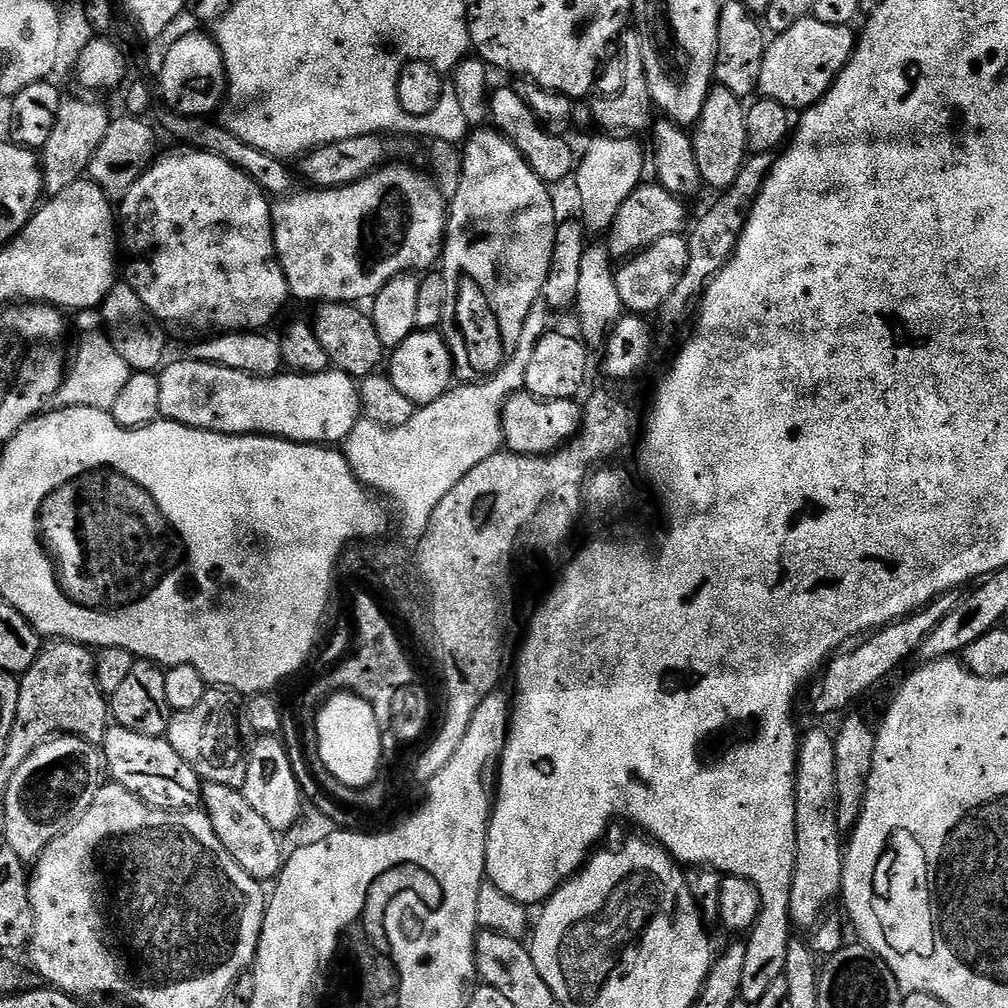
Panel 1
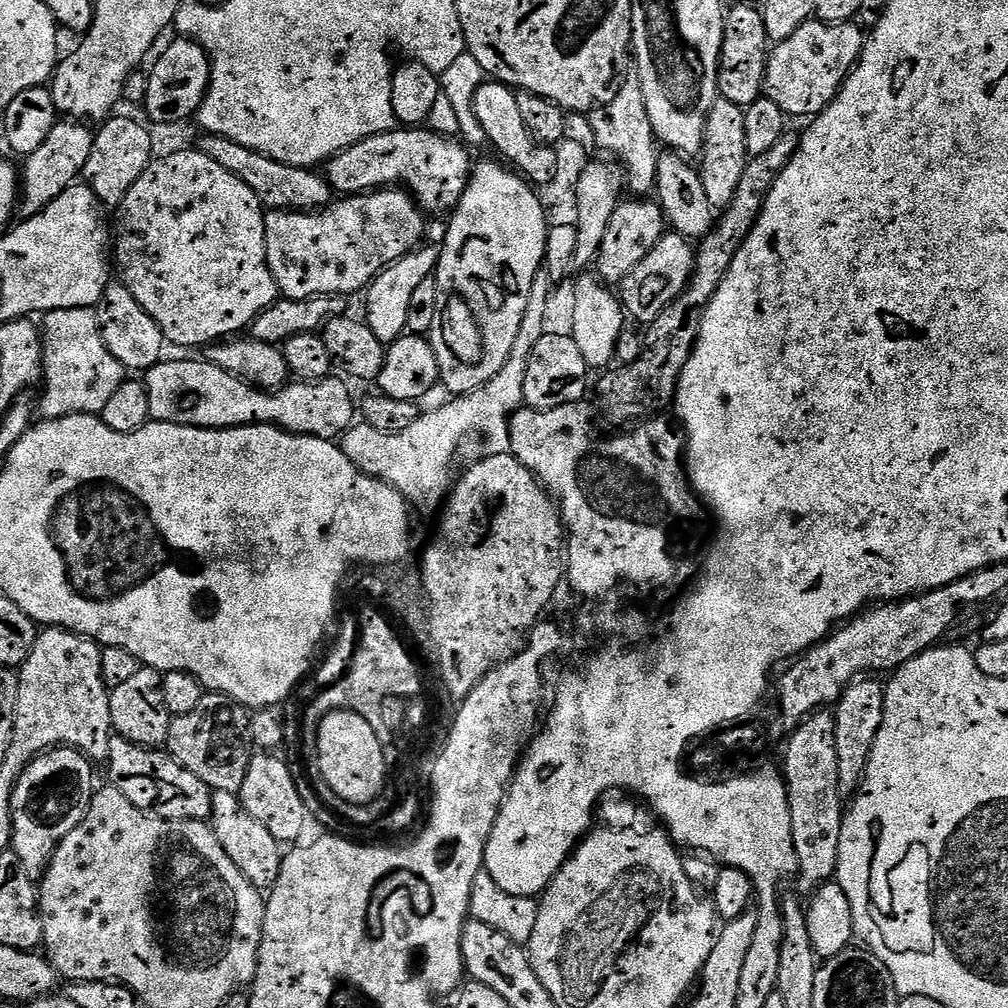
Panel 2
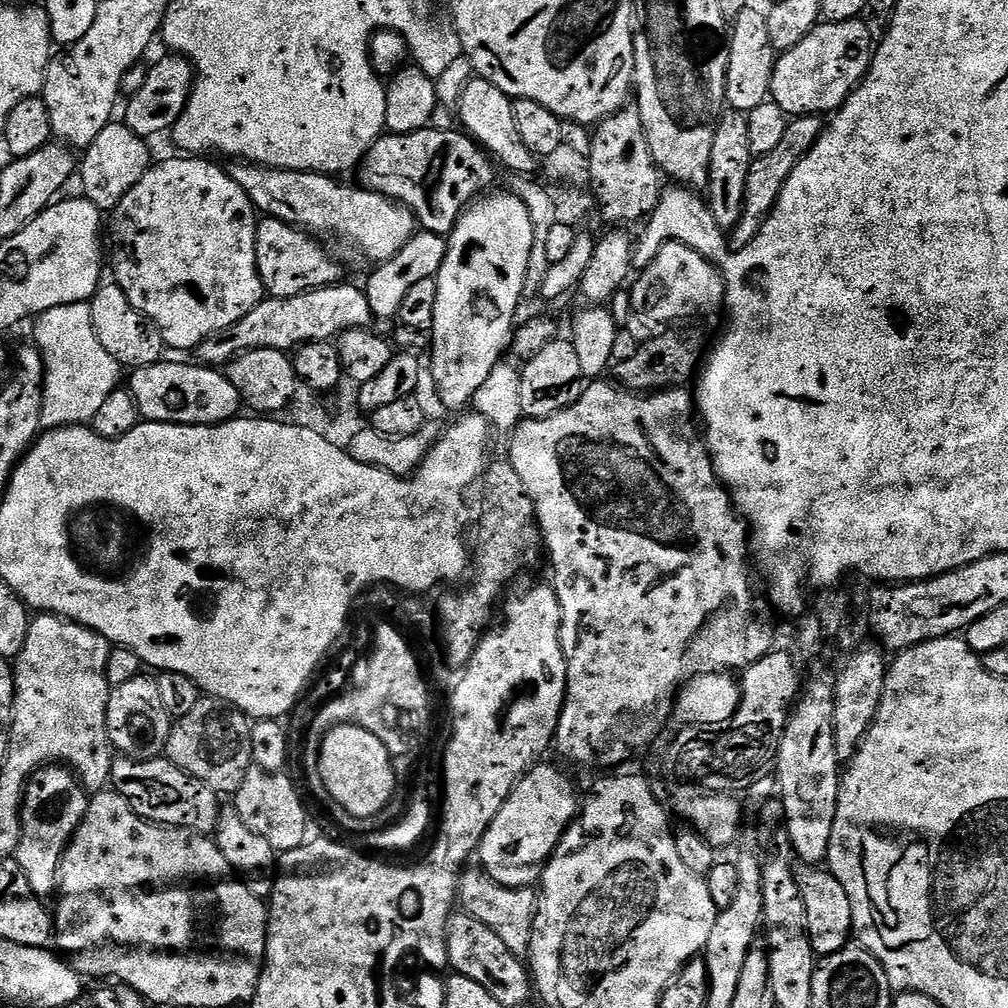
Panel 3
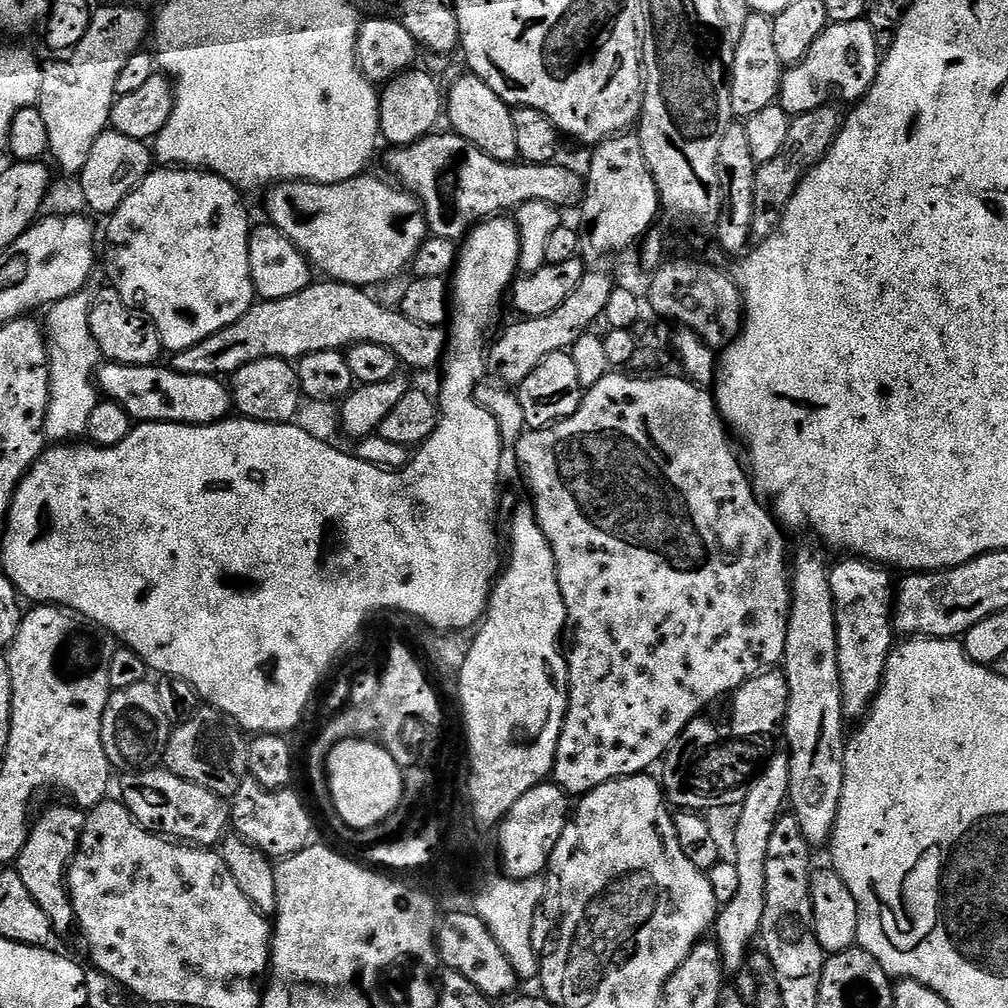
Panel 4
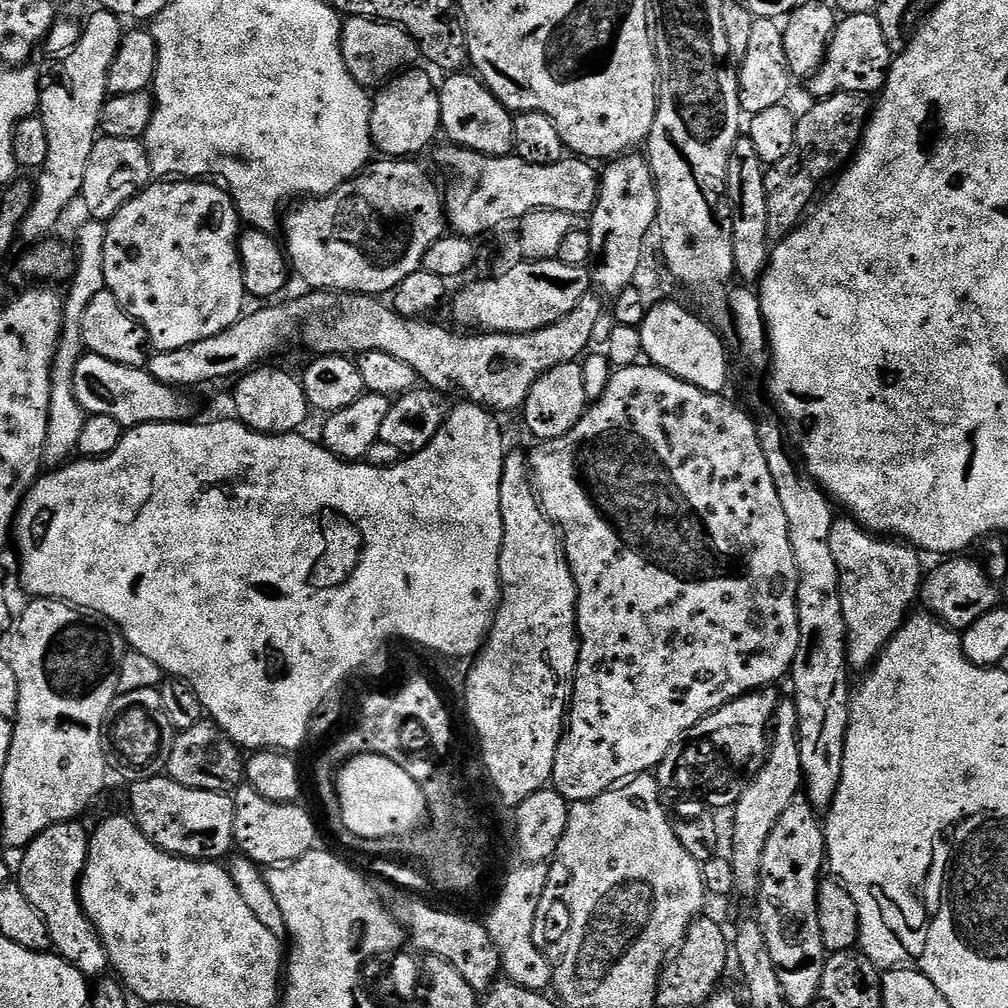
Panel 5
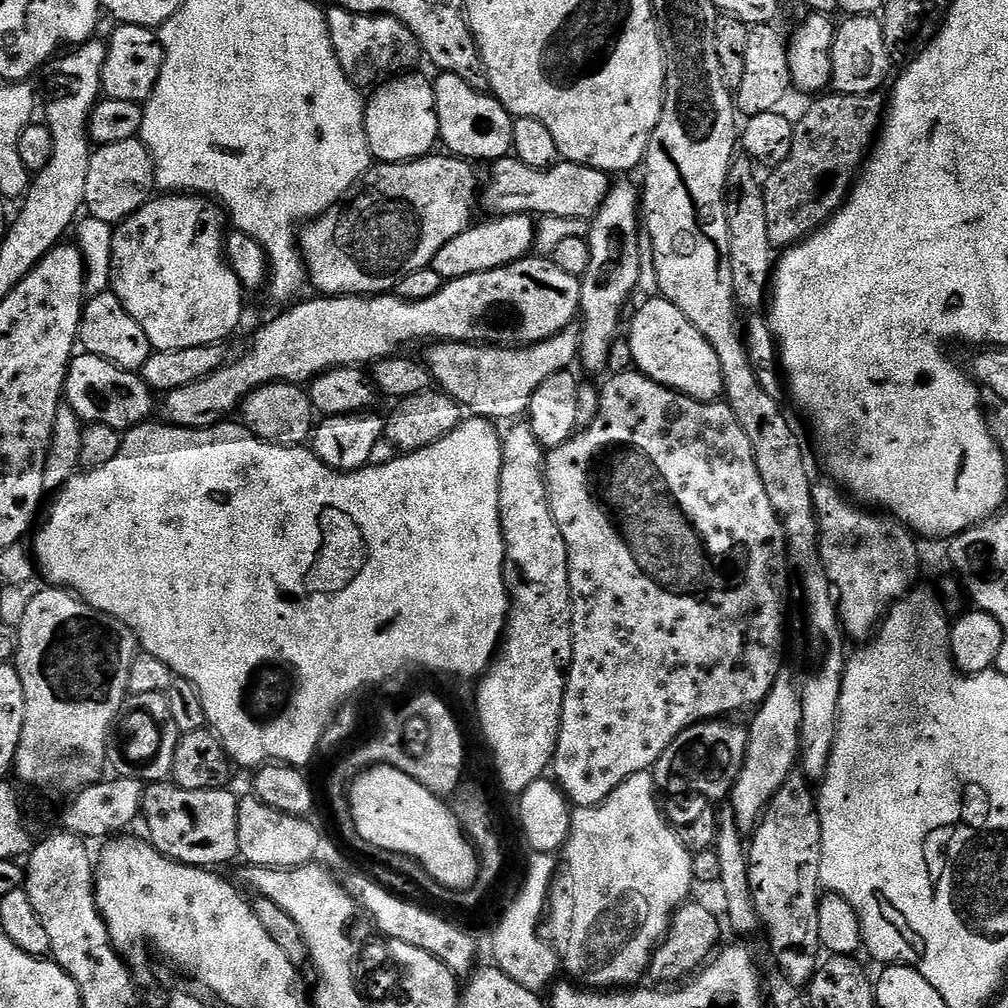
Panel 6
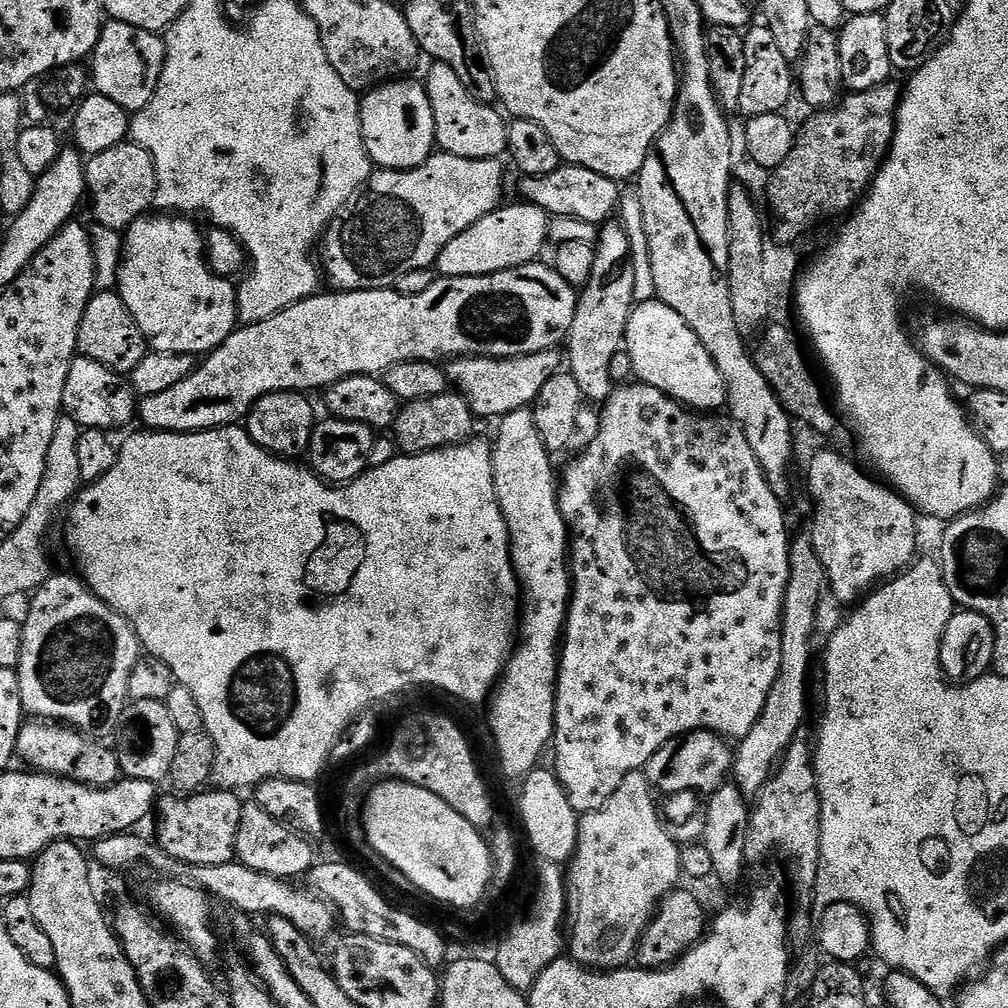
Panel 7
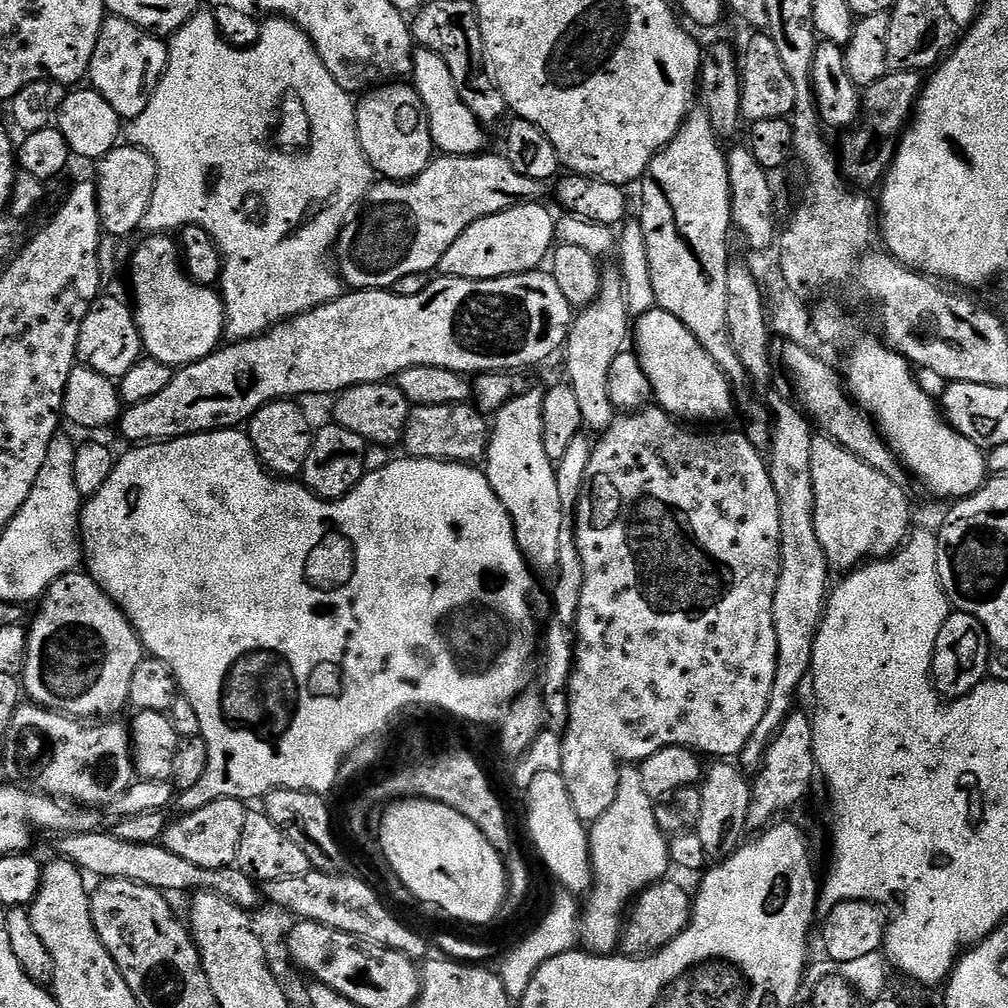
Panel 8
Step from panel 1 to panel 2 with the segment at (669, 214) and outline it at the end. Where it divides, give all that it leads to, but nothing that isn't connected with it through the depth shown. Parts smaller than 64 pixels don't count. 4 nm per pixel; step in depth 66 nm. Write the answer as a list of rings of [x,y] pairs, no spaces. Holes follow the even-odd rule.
[[[624,198],[620,205],[610,214],[610,226],[606,226],[606,238],[594,261],[594,272],[608,286],[619,285],[621,280],[650,254],[652,247],[666,234],[664,211],[652,198]]]

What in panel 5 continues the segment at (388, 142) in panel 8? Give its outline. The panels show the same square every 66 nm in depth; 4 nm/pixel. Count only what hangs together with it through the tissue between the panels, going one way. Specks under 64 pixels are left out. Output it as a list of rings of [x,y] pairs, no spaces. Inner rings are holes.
[[[405,70],[392,77],[375,93],[370,114],[370,134],[375,151],[384,158],[416,158],[419,152],[437,135],[441,135],[440,93],[437,81],[432,81],[424,72]]]

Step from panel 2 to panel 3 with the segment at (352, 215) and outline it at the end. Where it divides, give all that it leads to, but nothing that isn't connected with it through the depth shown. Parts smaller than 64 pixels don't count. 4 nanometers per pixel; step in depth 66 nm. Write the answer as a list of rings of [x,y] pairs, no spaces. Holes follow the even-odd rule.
[[[264,216],[256,225],[256,265],[265,293],[274,298],[290,298],[341,283],[339,262],[320,244],[323,243],[317,237],[292,224]]]

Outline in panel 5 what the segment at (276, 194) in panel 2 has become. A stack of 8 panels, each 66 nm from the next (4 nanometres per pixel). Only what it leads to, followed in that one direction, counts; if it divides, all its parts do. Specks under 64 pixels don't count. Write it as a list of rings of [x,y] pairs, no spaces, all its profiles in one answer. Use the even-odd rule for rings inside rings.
[[[412,158],[377,159],[329,196],[297,199],[287,209],[289,212],[283,213],[282,244],[291,271],[295,275],[297,272],[309,289],[380,298],[398,287],[402,278],[421,271],[430,246],[445,235],[446,213],[441,189],[436,189],[427,170],[416,163],[420,162]]]

